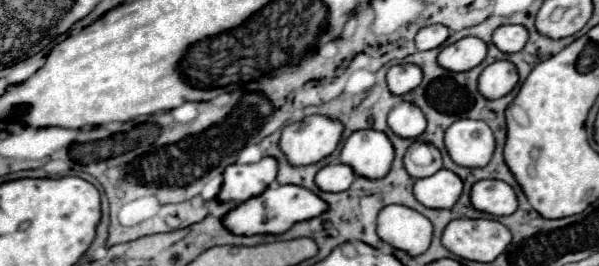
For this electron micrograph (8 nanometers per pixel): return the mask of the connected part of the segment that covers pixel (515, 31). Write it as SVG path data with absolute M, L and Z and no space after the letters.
M505 25L495 29L493 45L503 53L519 53L527 43L527 29L521 25Z

